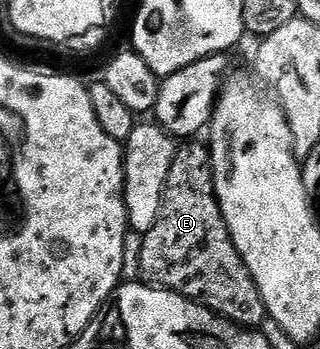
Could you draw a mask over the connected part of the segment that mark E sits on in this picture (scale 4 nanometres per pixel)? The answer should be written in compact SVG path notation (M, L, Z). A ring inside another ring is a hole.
M184 142L176 149L176 157L166 178L158 222L154 222L154 230L143 233L139 279L145 284L176 292L187 300L205 304L207 308L242 328L256 330L266 319L262 294L258 290L256 279L250 274L234 246L234 238L226 226L224 212L216 200L212 154L203 143L196 143L200 142Z

